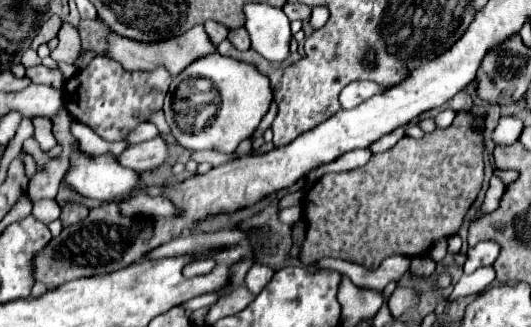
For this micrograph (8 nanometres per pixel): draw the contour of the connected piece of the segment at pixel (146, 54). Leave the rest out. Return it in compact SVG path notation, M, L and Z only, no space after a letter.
M202 25L192 27L190 31L186 31L186 35L178 35L178 37L170 37L166 39L166 43L134 43L132 39L122 39L120 35L110 33L110 49L108 55L118 61L126 71L154 71L158 67L164 65L164 69L176 77L180 75L190 63L194 63L200 57L206 57L210 53L216 53L216 47L212 45L212 41L208 39L206 31Z

